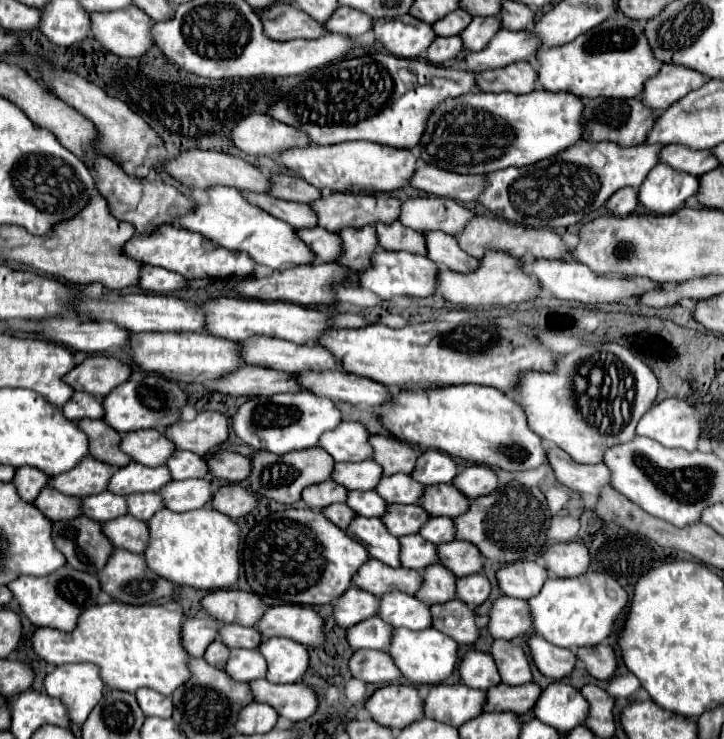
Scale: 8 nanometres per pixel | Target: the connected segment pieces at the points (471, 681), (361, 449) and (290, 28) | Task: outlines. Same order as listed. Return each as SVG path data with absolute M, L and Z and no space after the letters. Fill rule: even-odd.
M468 651L464 655L460 663L460 677L464 685L474 689L484 689L484 691L496 687L502 681L492 655L480 651Z
M340 423L334 431L328 431L322 435L320 443L336 461L364 461L372 457L372 445L370 445L370 433L362 423Z
M274 3L266 11L262 11L262 23L266 27L266 35L278 41L290 41L300 37L318 39L328 33L324 25L310 19L310 15L306 15L302 9L282 3Z

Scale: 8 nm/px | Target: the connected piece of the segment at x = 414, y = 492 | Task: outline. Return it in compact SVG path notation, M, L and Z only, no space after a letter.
M398 473L398 475L384 477L382 483L378 483L376 491L378 491L378 495L382 495L388 503L412 505L412 503L420 503L422 493L424 493L424 485L420 485L418 481L410 479L410 475Z

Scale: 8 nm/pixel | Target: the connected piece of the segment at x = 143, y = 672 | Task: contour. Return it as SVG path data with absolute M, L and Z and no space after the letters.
M112 601L108 605L94 605L86 609L82 621L78 621L78 627L70 633L46 629L46 627L36 629L32 637L32 647L38 653L38 657L42 657L46 663L52 665L82 663L82 661L98 665L100 675L110 689L136 693L138 689L148 687L162 695L172 695L192 675L188 667L192 657L186 653L182 645L182 619L184 619L184 609L176 601L170 601L166 605L124 605L120 601Z

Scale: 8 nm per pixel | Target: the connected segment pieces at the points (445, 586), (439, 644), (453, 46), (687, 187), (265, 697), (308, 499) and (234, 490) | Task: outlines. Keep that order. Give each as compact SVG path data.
M440 563L430 565L428 569L422 571L424 583L422 583L422 591L418 591L418 599L422 599L428 605L436 605L436 603L448 603L452 599L456 599L456 581L458 577L442 567Z
M430 627L426 631L396 629L394 641L390 643L388 653L392 655L394 663L402 671L402 675L408 677L412 683L428 683L428 685L444 683L452 675L452 671L456 669L456 663L458 663L458 643L448 635L442 635L434 627Z
M436 37L428 49L428 59L434 65L442 65L450 59L456 59L464 49L460 37Z
M666 163L656 165L638 189L640 203L650 213L674 213L690 195L698 193L698 177Z
M256 679L250 687L254 691L254 701L272 705L280 717L294 723L312 717L318 709L318 695L306 683L274 685L268 679Z
M326 481L326 483L318 483L314 487L308 487L302 493L302 501L310 507L310 509L324 509L332 503L346 503L348 499L348 489L338 485L336 481Z
M232 483L232 485L224 485L216 491L212 507L216 507L218 511L222 511L224 515L228 515L232 519L240 519L258 507L258 497L250 489L238 485L238 483Z

